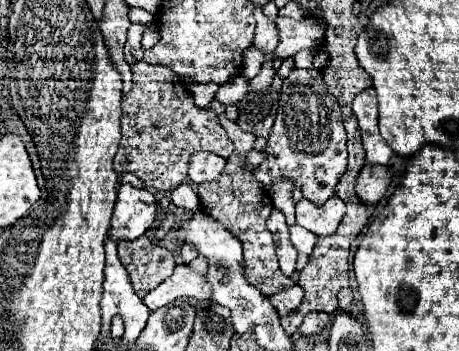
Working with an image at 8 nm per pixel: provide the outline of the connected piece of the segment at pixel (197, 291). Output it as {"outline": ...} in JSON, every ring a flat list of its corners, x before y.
{"outline":[[177,264,171,278,151,290,143,302,153,312,163,304,173,302,175,298,195,298,195,300,211,300,211,286,207,274,193,272,187,264]]}

